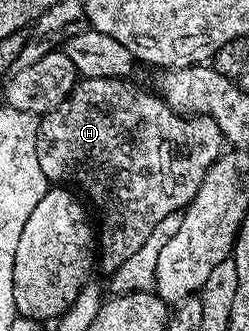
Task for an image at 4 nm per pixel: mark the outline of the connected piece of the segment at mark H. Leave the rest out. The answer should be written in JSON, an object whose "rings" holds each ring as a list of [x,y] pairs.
{"rings":[[[110,78],[81,79],[73,88],[72,93],[57,108],[43,113],[38,120],[40,125],[38,130],[38,162],[42,165],[42,174],[46,174],[49,185],[67,186],[79,193],[90,205],[91,211],[94,213],[95,223],[98,225],[98,268],[99,271],[101,268],[105,274],[116,272],[118,266],[122,266],[122,262],[126,262],[126,258],[131,258],[146,243],[146,238],[150,238],[150,234],[154,234],[154,226],[158,226],[158,222],[162,222],[162,218],[170,218],[170,214],[175,212],[183,213],[188,203],[198,194],[198,186],[202,186],[202,182],[206,178],[206,170],[210,170],[212,163],[222,155],[222,149],[225,147],[223,144],[226,144],[226,138],[218,130],[218,124],[209,116],[176,112],[164,101],[164,97],[155,91],[152,91],[153,93],[139,92],[134,85],[128,83],[132,82],[124,78],[115,80]]]}

